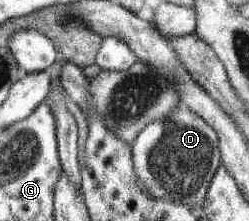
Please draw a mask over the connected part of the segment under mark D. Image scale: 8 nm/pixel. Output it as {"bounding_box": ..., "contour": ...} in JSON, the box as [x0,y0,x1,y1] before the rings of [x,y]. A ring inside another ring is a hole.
{"bounding_box":[133,108,222,204],"contour":[[[178,108],[172,120],[149,124],[133,142],[134,170],[142,188],[151,196],[166,202],[204,204],[209,184],[222,164],[219,134],[190,108]],[[210,158],[210,172],[208,172]],[[206,182],[206,184],[204,184]]]}

